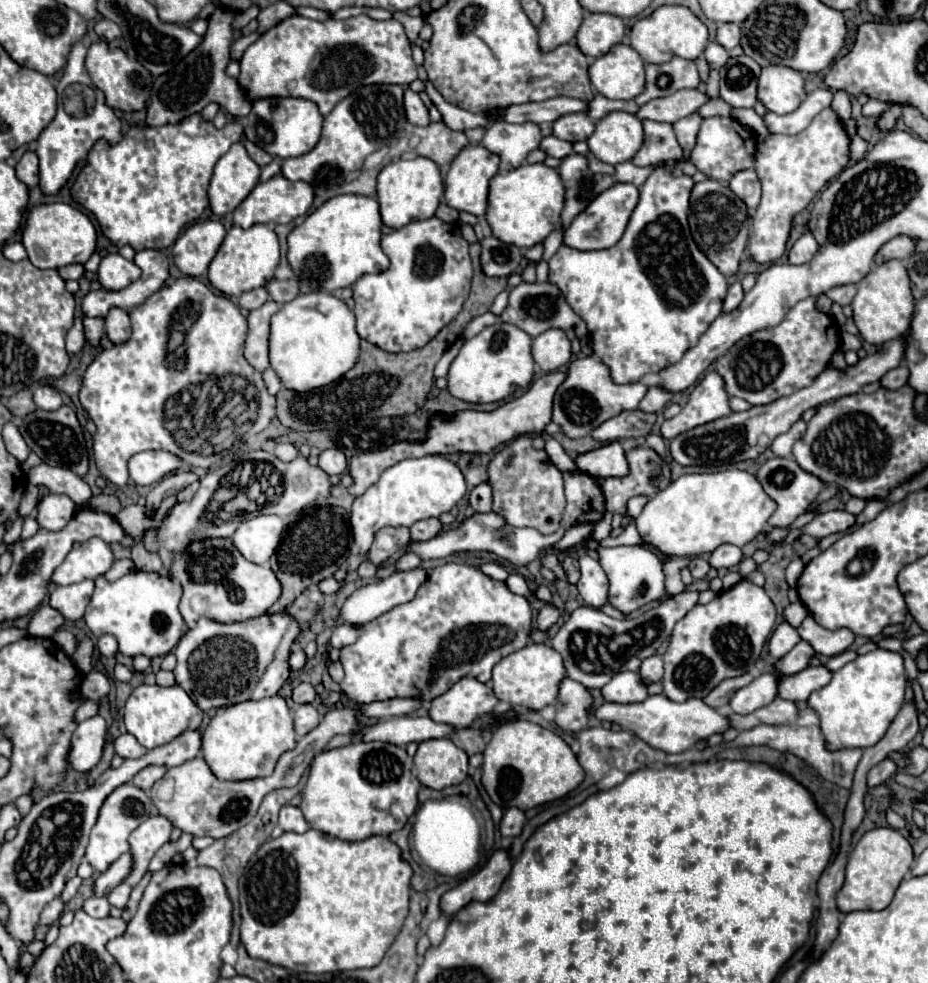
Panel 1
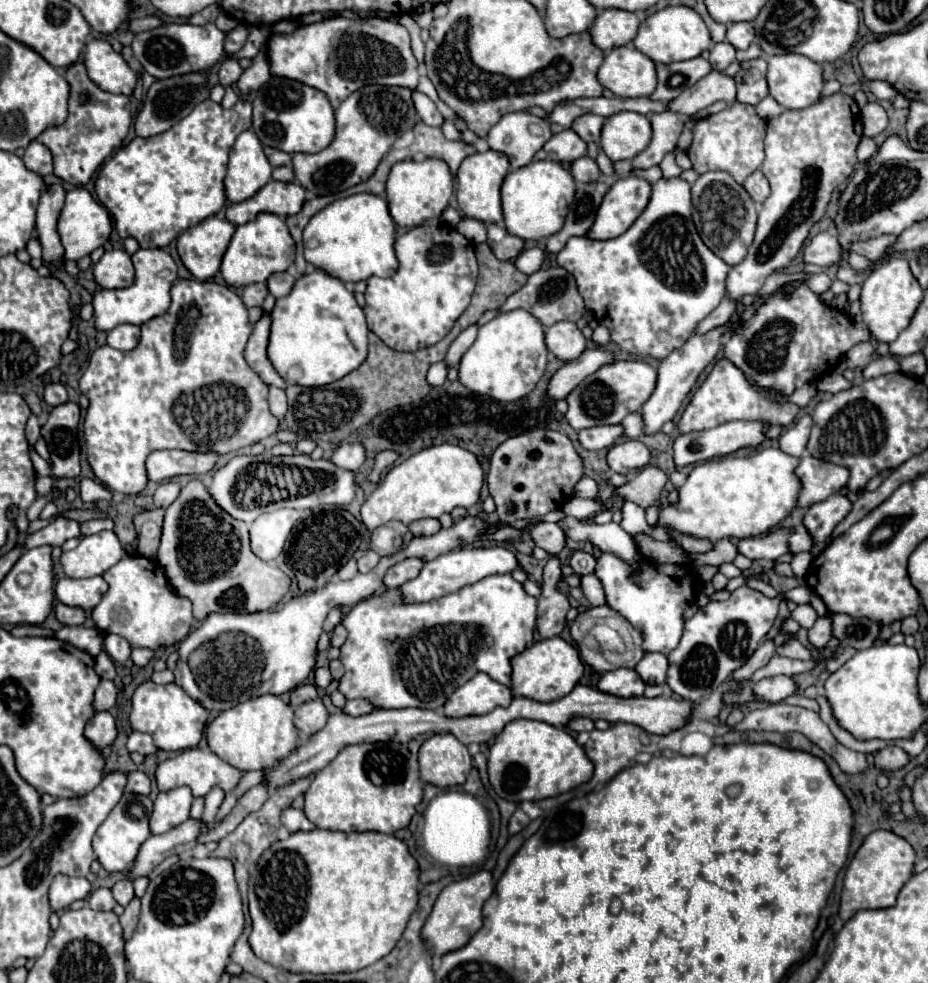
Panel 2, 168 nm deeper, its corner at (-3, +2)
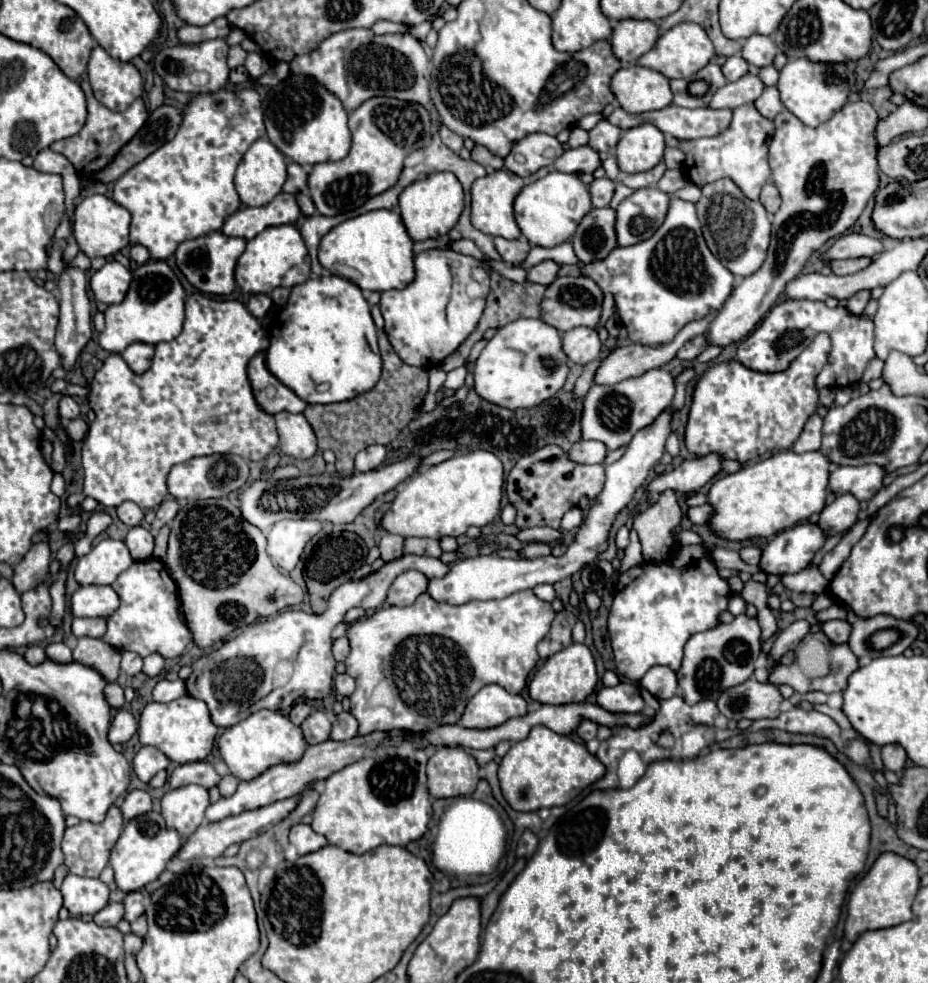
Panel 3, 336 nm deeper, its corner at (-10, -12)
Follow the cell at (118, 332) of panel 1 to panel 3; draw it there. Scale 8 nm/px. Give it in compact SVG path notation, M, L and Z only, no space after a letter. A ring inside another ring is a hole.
M132 342L120 356L126 360L126 364L136 374L142 374L150 368L150 362L152 362L152 356L154 356L154 346L144 344L144 342Z

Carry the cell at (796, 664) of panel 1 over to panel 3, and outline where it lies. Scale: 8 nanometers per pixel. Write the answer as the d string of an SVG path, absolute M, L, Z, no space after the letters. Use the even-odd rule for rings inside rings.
M828 620L822 624L822 632L828 636L830 642L846 642L850 636L850 624L846 620Z

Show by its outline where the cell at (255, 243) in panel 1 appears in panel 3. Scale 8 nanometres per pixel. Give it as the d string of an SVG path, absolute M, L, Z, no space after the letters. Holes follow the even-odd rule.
M270 226L246 242L246 250L236 264L236 284L244 294L270 294L278 286L292 288L310 276L310 258L296 226Z

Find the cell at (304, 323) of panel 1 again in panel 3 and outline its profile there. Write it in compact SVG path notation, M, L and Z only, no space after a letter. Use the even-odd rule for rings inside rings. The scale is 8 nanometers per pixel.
M330 274L310 278L304 284L292 288L292 294L286 304L288 308L282 308L278 312L276 322L270 328L270 348L266 350L266 366L298 398L308 404L342 402L368 392L378 382L382 360L380 354L374 354L370 350L366 340L366 334L374 330L374 322L370 316L370 306L356 284Z

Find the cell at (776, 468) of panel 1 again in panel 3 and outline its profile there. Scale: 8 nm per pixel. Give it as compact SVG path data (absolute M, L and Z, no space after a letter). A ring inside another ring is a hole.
M874 464L868 466L838 466L830 472L828 490L836 496L852 494L858 500L870 500L880 488L886 470Z

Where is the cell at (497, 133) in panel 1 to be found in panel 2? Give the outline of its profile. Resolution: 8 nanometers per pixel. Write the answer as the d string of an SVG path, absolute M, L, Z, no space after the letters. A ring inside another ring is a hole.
M513 112L505 114L487 134L487 142L491 150L503 152L511 168L521 168L529 164L537 150L551 138L549 122L537 118L529 112Z

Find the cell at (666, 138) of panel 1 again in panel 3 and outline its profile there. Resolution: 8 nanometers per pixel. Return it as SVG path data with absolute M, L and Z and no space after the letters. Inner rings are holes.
M660 160L660 164L656 164L652 170L646 172L638 172L638 174L620 174L618 180L626 186L630 186L632 190L640 190L640 188L648 188L648 186L656 186L656 182L662 178L662 174L666 172L666 164L664 160Z

